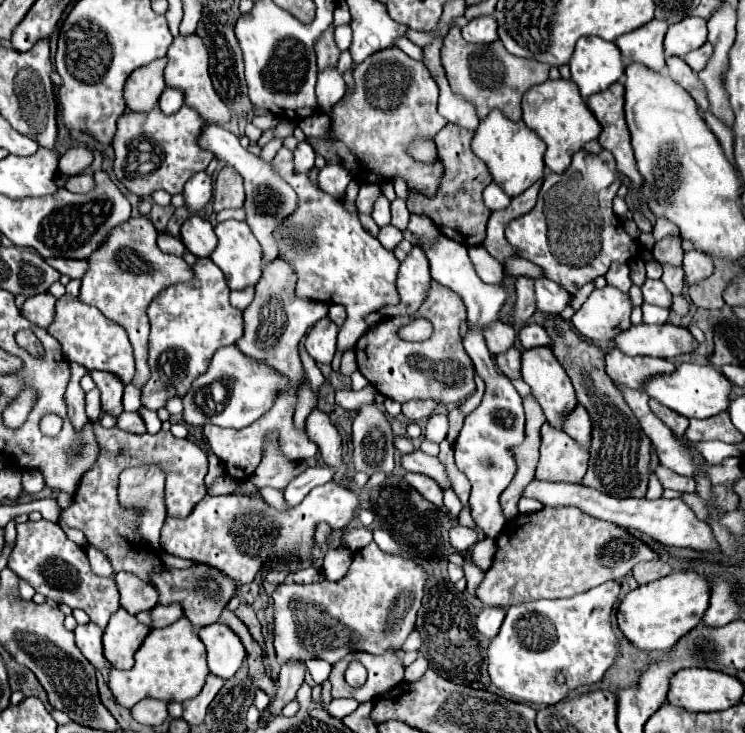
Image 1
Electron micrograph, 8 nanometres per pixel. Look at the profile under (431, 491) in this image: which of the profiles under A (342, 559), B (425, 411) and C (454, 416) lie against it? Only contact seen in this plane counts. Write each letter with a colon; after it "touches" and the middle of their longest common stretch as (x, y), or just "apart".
A: apart
B: apart
C: apart

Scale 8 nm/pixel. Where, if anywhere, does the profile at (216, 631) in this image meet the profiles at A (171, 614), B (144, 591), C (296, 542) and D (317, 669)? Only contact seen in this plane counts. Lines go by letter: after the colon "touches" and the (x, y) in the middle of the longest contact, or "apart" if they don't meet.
A: apart
B: apart
C: apart
D: apart

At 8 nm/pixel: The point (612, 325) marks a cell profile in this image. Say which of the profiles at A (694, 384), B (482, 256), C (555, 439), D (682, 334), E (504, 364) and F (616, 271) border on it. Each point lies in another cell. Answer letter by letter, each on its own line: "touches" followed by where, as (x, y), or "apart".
A: apart
B: apart
C: apart
D: touches (621, 331)
E: apart
F: touches (616, 288)

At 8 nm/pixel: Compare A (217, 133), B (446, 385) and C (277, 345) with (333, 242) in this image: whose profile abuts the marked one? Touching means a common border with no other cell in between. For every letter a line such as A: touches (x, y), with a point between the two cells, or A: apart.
A: touches (296, 203)
B: touches (360, 337)
C: touches (296, 283)

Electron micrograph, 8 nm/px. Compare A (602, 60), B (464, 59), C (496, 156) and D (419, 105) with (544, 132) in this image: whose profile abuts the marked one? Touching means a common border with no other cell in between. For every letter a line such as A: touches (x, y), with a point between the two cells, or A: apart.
A: touches (579, 89)
B: touches (525, 92)
C: touches (541, 139)
D: apart

